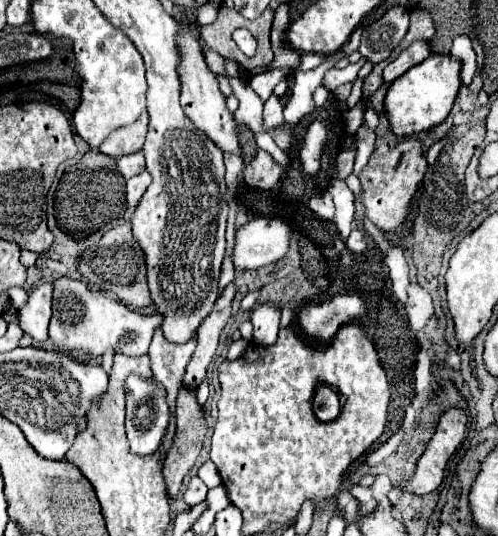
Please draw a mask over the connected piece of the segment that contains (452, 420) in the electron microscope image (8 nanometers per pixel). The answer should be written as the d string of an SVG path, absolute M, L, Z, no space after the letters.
M449 409L441 415L435 435L431 437L425 453L417 461L415 475L407 485L409 491L425 495L441 485L445 465L465 435L465 423L467 415L463 409Z

